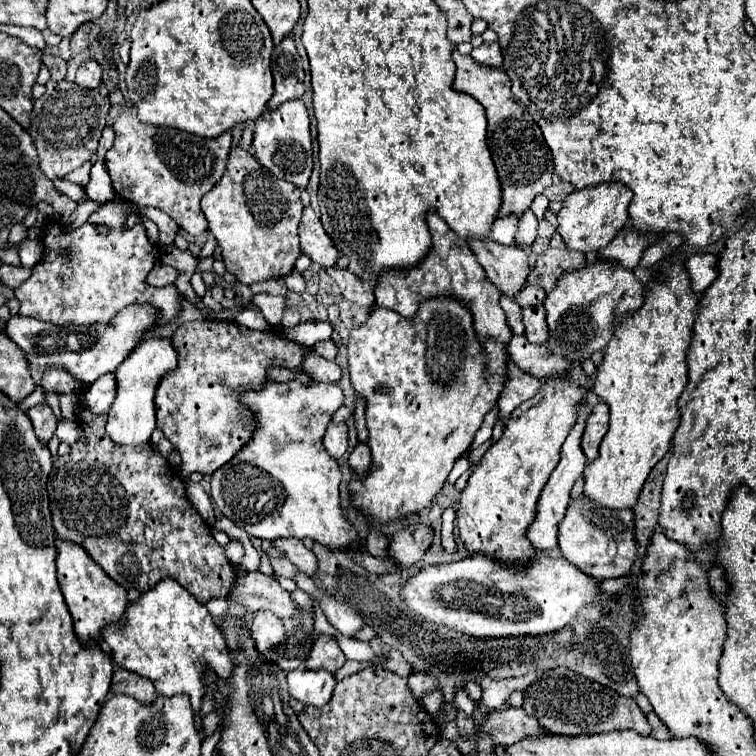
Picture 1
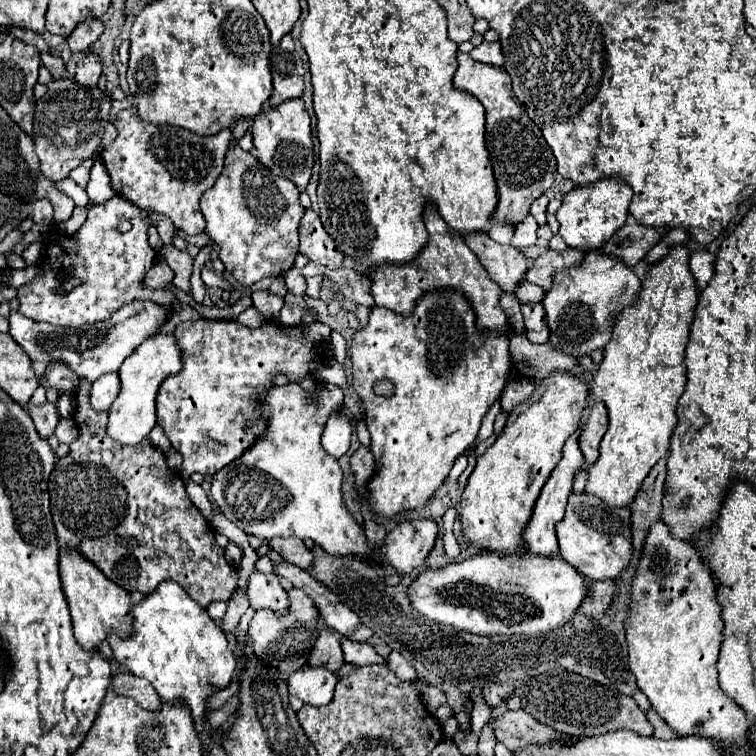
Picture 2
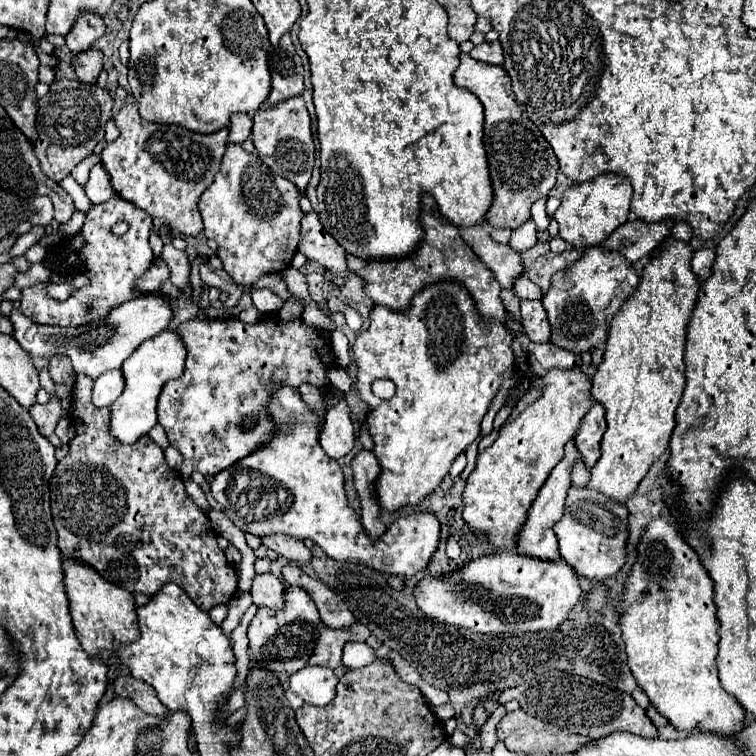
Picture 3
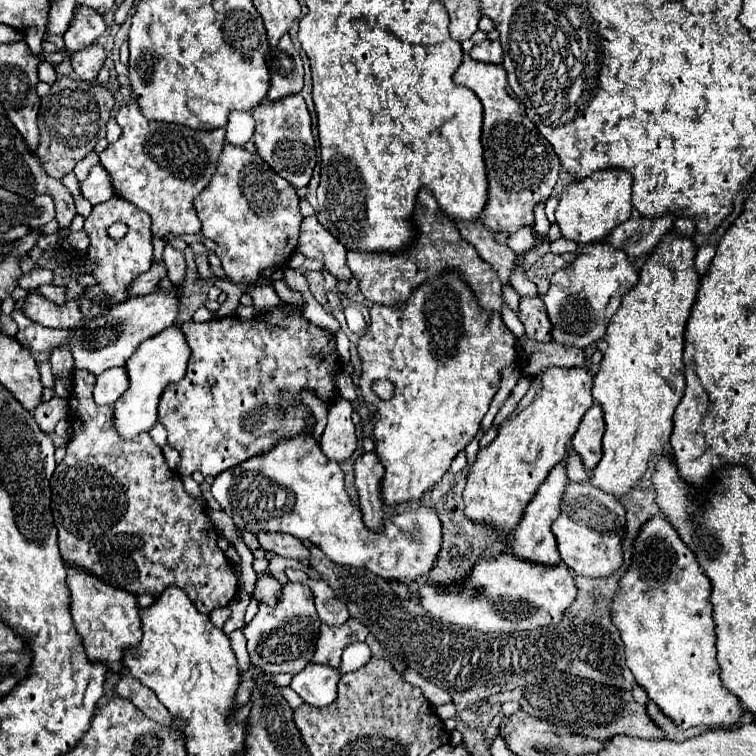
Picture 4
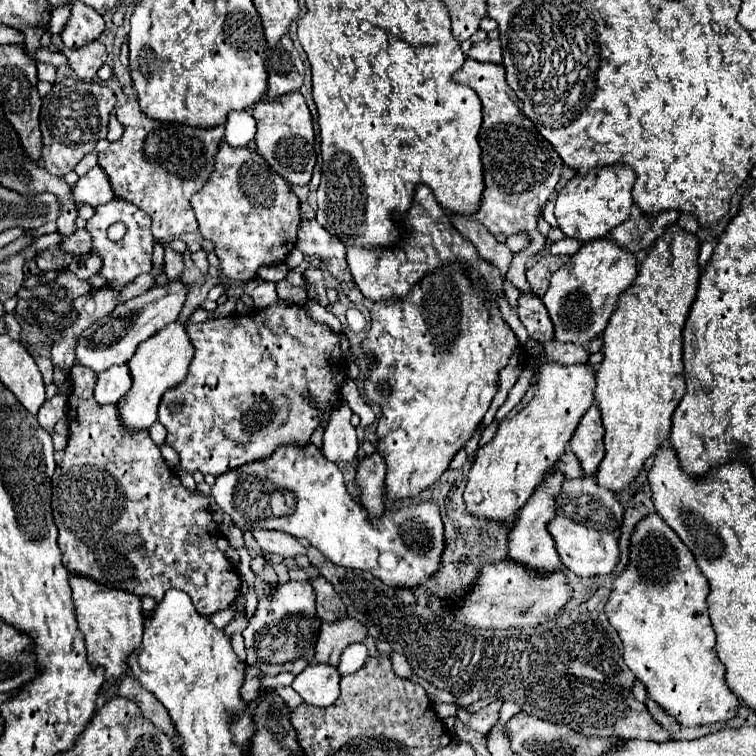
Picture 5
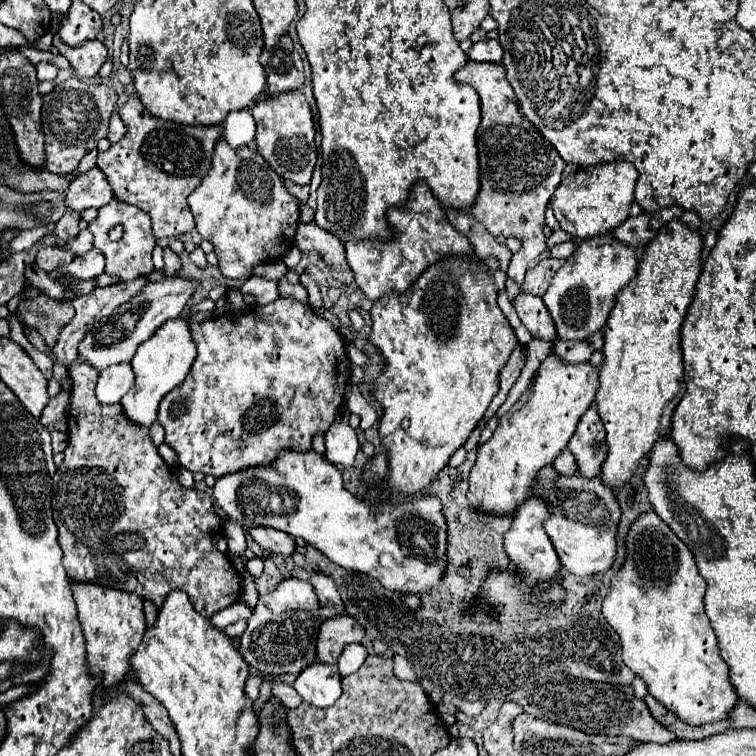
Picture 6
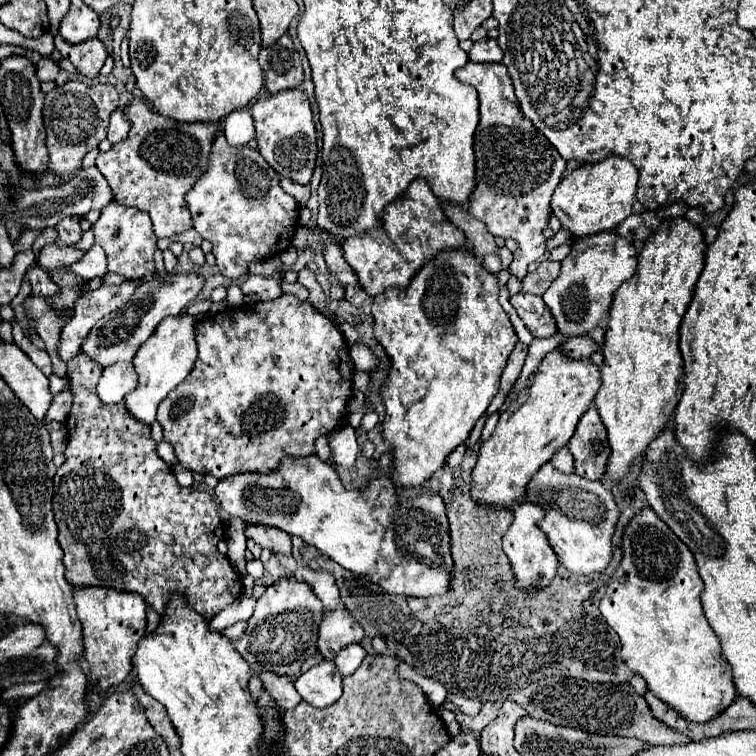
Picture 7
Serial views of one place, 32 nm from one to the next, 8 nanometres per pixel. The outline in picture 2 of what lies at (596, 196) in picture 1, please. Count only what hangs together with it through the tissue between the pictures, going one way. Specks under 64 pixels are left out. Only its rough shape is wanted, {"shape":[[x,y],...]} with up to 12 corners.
{"shape":[[618,178],[574,188],[556,220],[570,248],[600,250],[626,224]]}

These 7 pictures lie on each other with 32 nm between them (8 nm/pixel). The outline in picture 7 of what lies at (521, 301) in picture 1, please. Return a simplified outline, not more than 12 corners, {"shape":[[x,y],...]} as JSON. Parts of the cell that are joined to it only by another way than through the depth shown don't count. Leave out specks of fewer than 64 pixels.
{"shape":[[466,62],[480,98],[468,212],[514,238],[546,252],[566,160],[522,116],[504,64]]}

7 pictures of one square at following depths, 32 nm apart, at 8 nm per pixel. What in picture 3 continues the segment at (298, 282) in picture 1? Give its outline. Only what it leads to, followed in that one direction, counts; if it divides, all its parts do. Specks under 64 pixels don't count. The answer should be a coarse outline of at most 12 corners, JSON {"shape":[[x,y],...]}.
{"shape":[[290,266],[282,272],[290,294],[308,294],[304,274]]}

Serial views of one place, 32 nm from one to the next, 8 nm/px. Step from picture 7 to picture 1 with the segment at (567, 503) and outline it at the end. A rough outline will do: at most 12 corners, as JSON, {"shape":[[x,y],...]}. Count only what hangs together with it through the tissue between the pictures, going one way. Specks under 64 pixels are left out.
{"shape":[[570,500],[558,526],[566,560],[598,580],[628,576],[632,510]]}

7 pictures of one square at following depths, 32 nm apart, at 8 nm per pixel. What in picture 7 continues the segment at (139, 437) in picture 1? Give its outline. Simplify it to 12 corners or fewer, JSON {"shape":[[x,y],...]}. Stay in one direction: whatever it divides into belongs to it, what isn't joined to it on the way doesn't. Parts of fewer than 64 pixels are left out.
{"shape":[[192,316],[166,318],[132,360],[126,410],[150,426],[192,370]]}

